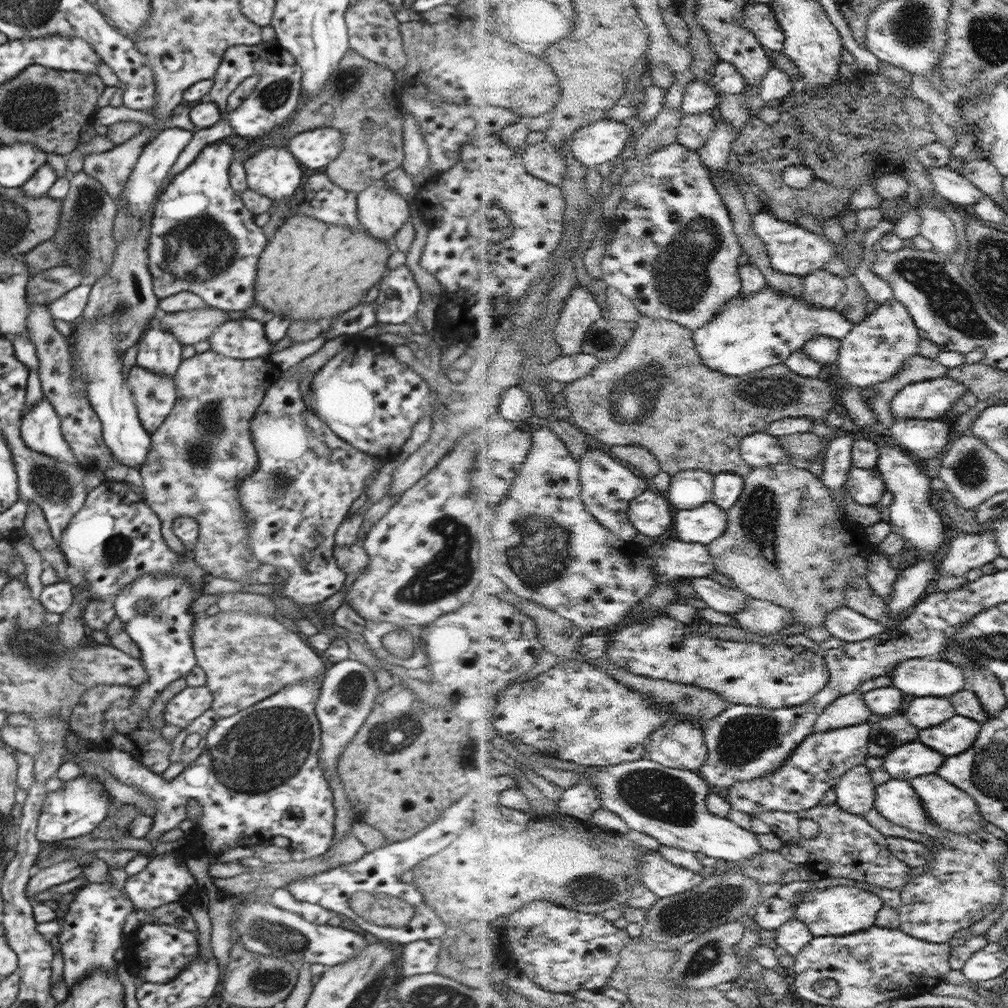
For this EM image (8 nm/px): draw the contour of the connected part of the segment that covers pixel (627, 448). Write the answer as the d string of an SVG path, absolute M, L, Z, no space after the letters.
M616 445L612 447L614 458L622 462L628 462L642 476L653 478L663 471L660 460L656 457L655 452L642 445Z

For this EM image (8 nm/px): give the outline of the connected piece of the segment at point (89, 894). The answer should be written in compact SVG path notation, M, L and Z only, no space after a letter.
M109 867L108 882L112 882L112 885L86 882L75 892L58 937L64 959L63 981L69 990L87 974L99 968L117 968L121 963L114 958L114 954L116 950L120 950L120 947L126 947L123 924L126 915L130 914L130 911L136 911L133 902L124 890L128 877L123 869Z

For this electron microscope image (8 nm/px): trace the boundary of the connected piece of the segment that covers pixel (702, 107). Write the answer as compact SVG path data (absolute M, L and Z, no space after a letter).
M693 79L685 92L683 111L685 114L703 115L712 113L712 110L721 103L721 93L716 88L708 86L702 79Z

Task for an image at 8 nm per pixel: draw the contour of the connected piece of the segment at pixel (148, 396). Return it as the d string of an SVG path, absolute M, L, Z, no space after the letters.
M135 365L127 377L142 426L154 432L170 414L177 399L175 377L159 375Z

